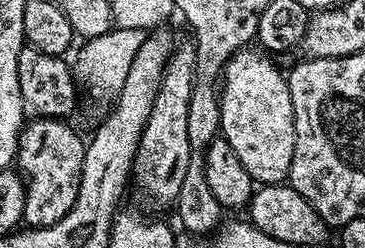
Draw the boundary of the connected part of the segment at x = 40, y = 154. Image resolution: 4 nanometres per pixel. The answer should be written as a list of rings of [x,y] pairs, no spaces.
[[[56,118],[30,120],[23,125],[18,139],[16,166],[26,184],[26,199],[22,222],[31,229],[50,227],[76,204],[80,192],[82,161],[86,155],[86,142],[70,127],[71,123]]]

